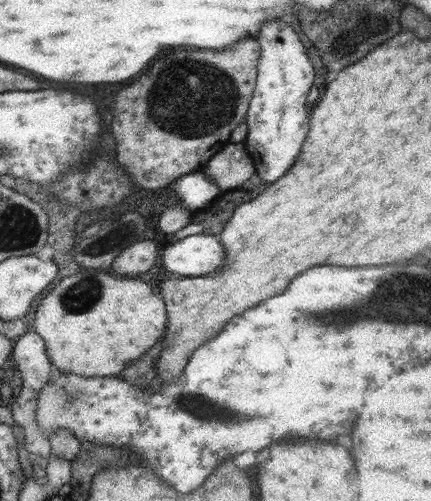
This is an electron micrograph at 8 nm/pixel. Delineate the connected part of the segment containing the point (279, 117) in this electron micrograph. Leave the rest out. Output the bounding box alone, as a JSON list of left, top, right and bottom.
[244,20,315,184]

